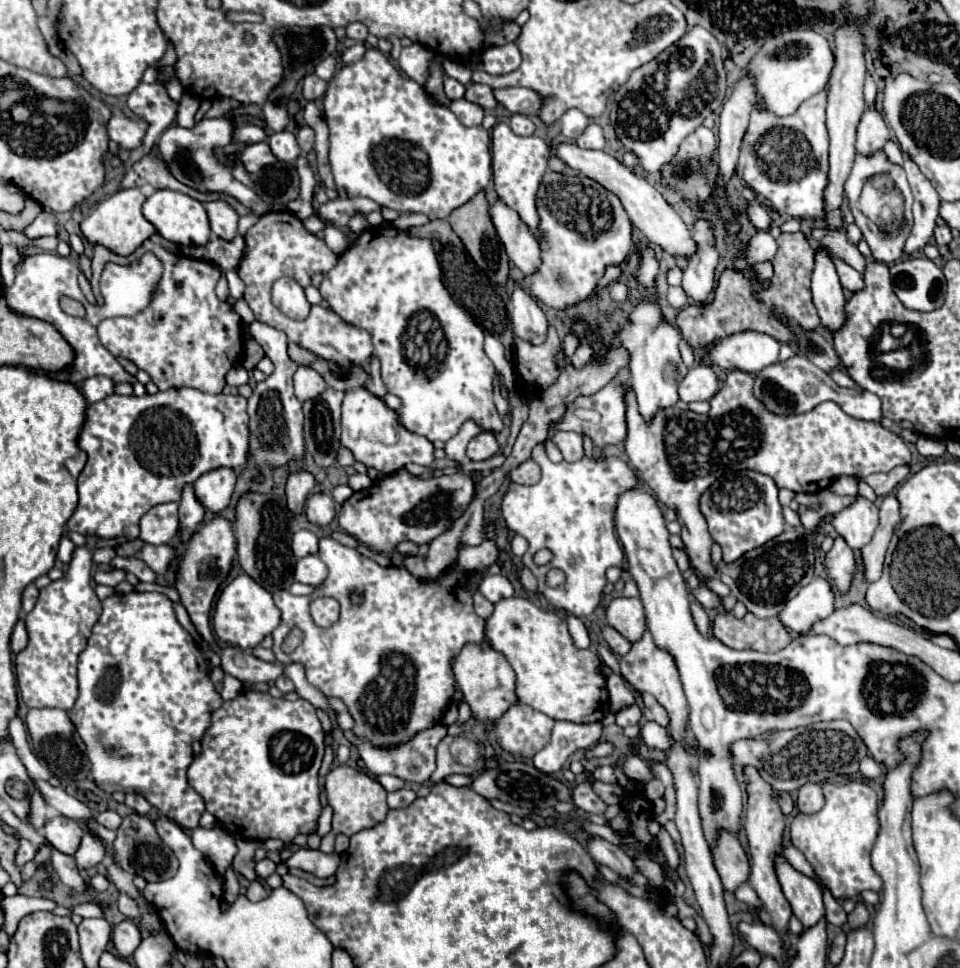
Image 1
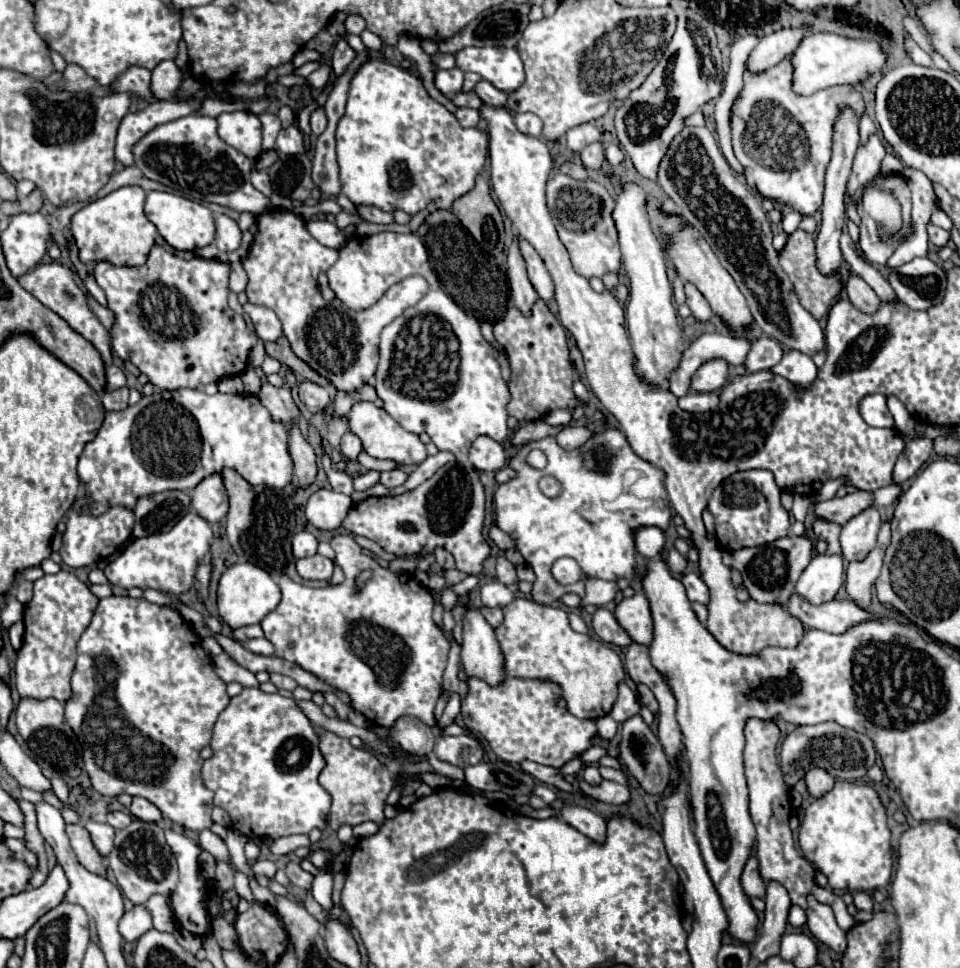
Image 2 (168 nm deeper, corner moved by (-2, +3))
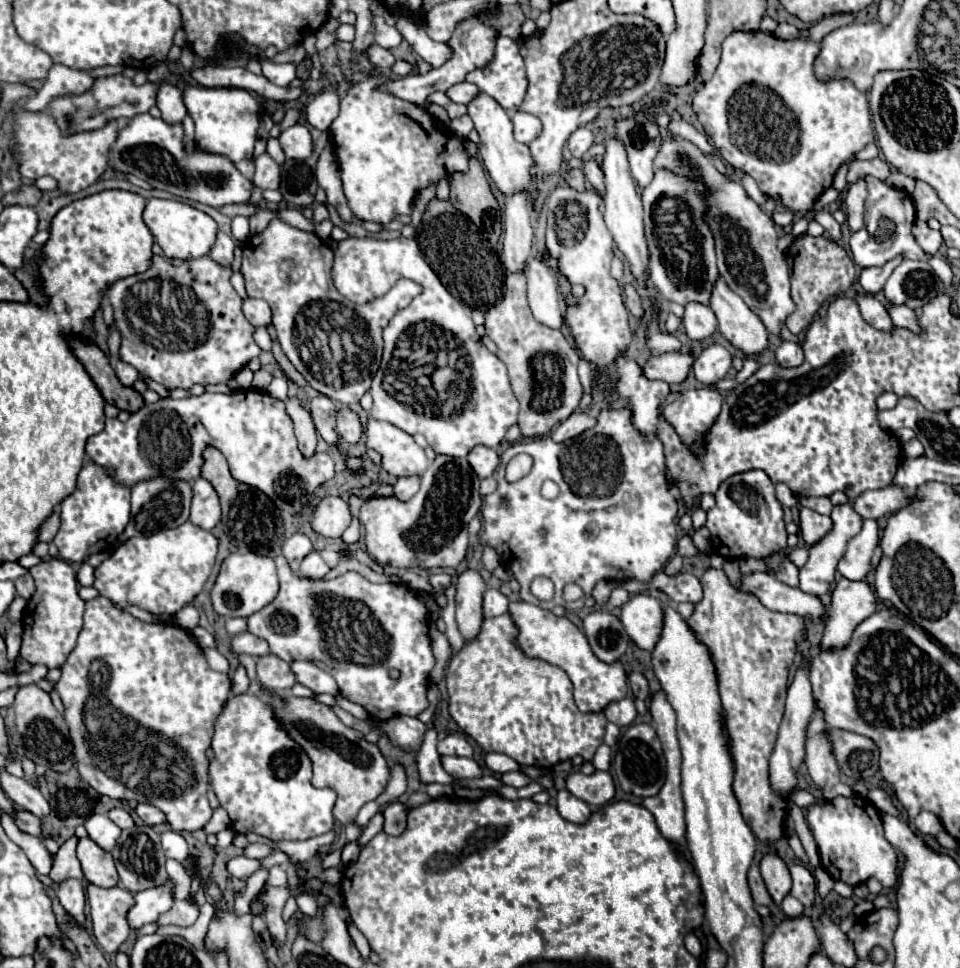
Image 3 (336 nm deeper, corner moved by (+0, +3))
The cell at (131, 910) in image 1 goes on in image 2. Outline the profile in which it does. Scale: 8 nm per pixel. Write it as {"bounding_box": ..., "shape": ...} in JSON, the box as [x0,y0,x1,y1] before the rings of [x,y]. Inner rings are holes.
{"bounding_box":[108,818,178,904],"shape":[[[134,818],[130,826],[118,830],[114,850],[108,856],[108,866],[112,868],[124,898],[132,904],[144,904],[152,894],[170,896],[178,882],[176,858],[164,840],[164,830],[154,822]]]}

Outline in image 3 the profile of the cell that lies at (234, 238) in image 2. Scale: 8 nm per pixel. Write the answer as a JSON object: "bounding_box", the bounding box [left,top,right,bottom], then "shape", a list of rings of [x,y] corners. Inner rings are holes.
{"bounding_box":[210,230,234,268],"shape":[[[222,230],[218,232],[218,240],[216,240],[216,244],[214,244],[214,248],[210,250],[210,258],[214,260],[214,262],[218,262],[220,266],[226,266],[226,268],[230,268],[230,264],[232,264],[232,260],[234,260],[234,238],[232,236],[228,236],[228,234],[224,234]]]}

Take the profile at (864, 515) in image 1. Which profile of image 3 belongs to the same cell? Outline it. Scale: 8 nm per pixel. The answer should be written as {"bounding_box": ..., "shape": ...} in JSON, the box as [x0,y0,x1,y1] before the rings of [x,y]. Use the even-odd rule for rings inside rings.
{"bounding_box":[838,520,878,582],"shape":[[[864,520],[862,532],[850,540],[844,558],[838,562],[838,572],[850,582],[864,580],[872,570],[872,554],[878,540],[876,520]]]}

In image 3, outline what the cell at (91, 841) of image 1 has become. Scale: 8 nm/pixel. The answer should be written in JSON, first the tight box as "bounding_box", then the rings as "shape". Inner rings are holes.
{"bounding_box":[86,814,120,850],"shape":[[[94,814],[90,816],[90,820],[86,820],[86,830],[88,830],[88,836],[104,850],[112,850],[120,838],[120,828],[104,814]]]}

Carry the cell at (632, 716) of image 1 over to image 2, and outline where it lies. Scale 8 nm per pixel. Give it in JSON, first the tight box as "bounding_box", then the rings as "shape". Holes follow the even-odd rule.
{"bounding_box":[620,714,670,796],"shape":[[[636,714],[632,718],[628,718],[622,724],[622,742],[620,742],[620,760],[624,762],[624,766],[630,770],[630,774],[640,782],[640,786],[648,792],[648,794],[656,794],[660,796],[664,792],[664,788],[670,782],[670,768],[668,768],[668,758],[664,754],[664,748],[660,746],[658,738],[654,736],[654,732],[644,724],[642,716]]]}

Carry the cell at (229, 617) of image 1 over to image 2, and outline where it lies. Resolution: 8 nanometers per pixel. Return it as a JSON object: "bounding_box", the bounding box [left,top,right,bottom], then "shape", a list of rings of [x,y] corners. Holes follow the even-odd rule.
{"bounding_box":[218,564,280,630],"shape":[[[234,564],[230,566],[220,582],[218,582],[218,614],[224,624],[228,624],[232,630],[260,624],[280,602],[280,588],[274,584],[268,572],[262,568],[256,568],[254,564]]]}

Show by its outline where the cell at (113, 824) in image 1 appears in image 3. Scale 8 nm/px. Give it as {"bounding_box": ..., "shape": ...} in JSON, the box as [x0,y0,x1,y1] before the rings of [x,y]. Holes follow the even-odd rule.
{"bounding_box":[108,808,134,828],"shape":[[[114,808],[114,810],[108,812],[108,816],[110,816],[110,820],[112,820],[114,824],[118,824],[120,828],[132,828],[132,826],[134,826],[132,816],[130,816],[124,808]]]}

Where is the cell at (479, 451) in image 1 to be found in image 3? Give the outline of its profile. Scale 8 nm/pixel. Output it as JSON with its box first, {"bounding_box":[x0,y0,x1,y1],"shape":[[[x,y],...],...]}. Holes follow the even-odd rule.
{"bounding_box":[468,446,500,478],"shape":[[[476,446],[476,448],[468,454],[468,462],[470,462],[470,466],[474,468],[474,472],[476,472],[480,478],[488,478],[488,476],[492,476],[494,470],[498,468],[500,458],[498,458],[496,450],[486,448],[486,446]]]}

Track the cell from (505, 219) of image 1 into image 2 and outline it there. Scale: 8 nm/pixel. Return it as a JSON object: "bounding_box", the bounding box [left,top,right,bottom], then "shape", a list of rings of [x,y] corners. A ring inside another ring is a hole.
{"bounding_box":[518,238,554,302],"shape":[[[518,238],[518,246],[520,246],[520,254],[524,256],[526,260],[526,268],[528,268],[528,278],[532,282],[532,286],[536,288],[538,296],[548,302],[550,298],[554,298],[554,284],[552,284],[552,278],[544,266],[544,260],[538,256],[538,252],[534,250],[534,246],[524,240],[524,238]]]}

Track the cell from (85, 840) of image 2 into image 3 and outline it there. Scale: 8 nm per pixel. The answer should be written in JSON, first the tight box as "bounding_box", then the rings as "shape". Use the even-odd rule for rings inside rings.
{"bounding_box":[78,838,118,888],"shape":[[[90,838],[78,842],[78,860],[82,862],[84,878],[100,888],[112,888],[118,884],[118,872],[110,852],[102,850]]]}

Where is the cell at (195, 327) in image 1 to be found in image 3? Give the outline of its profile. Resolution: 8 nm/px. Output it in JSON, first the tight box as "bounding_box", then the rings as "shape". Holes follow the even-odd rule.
{"bounding_box":[106,256,260,388],"shape":[[[154,256],[152,268],[118,280],[110,290],[106,290],[106,298],[110,300],[114,308],[114,320],[116,330],[122,336],[120,346],[120,358],[128,364],[132,364],[140,374],[164,384],[166,388],[192,388],[194,384],[220,384],[228,382],[238,370],[242,370],[252,358],[260,356],[260,348],[252,338],[254,326],[244,318],[242,314],[242,298],[236,294],[236,290],[230,284],[230,268],[222,268],[214,264],[208,256],[202,256],[198,260],[184,262],[180,266],[180,272],[172,272],[170,264],[158,266],[160,258]]]}

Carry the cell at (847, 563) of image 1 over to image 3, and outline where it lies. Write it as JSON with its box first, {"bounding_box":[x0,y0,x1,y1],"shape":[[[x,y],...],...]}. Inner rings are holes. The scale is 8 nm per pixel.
{"bounding_box":[800,508,830,546],"shape":[[[800,508],[800,532],[808,546],[816,544],[826,532],[830,532],[830,516],[822,516],[810,508]]]}

